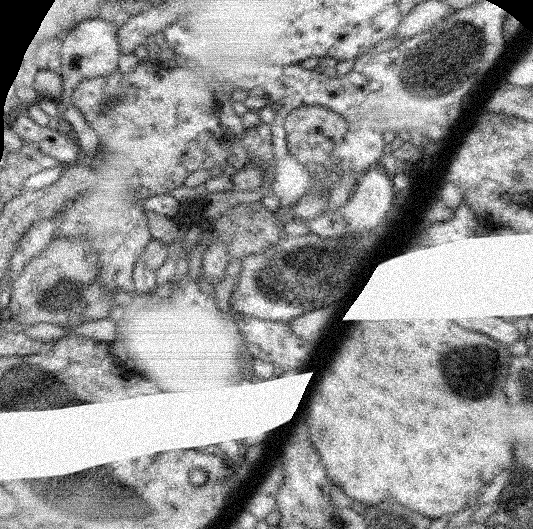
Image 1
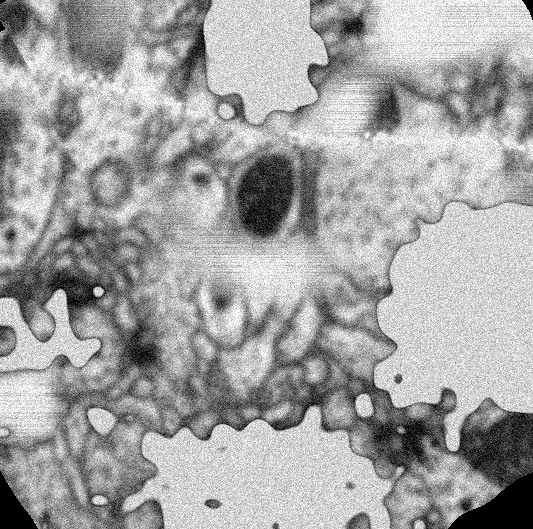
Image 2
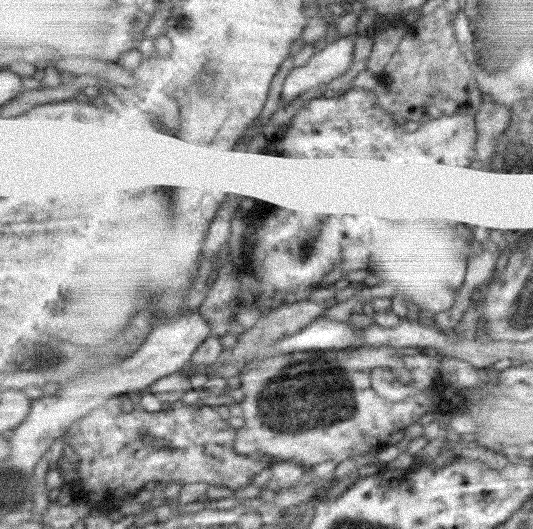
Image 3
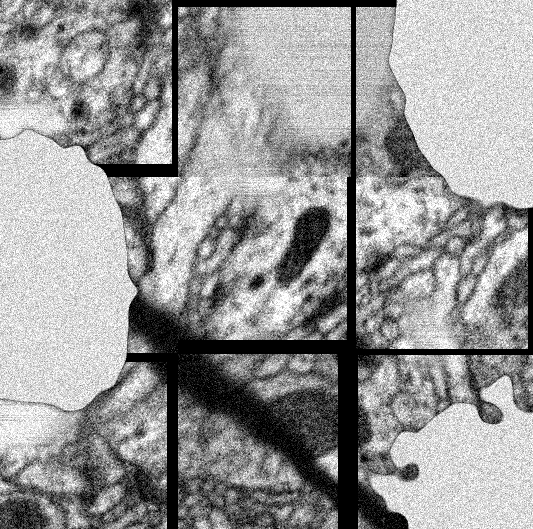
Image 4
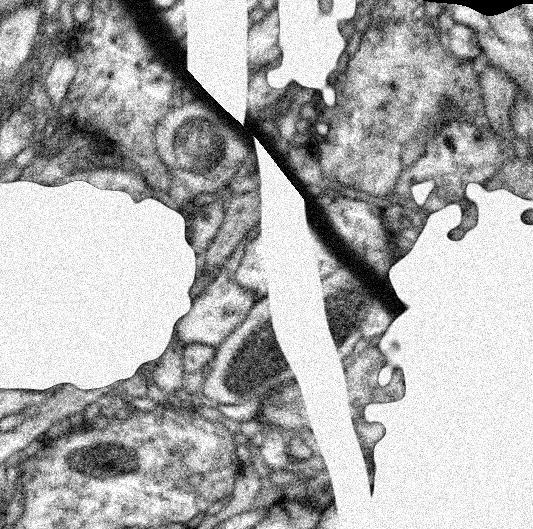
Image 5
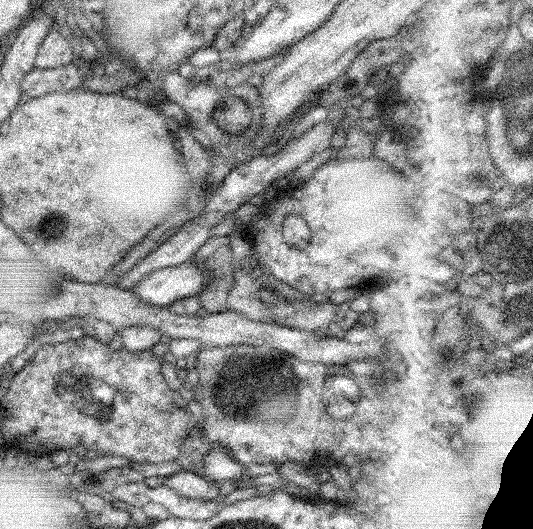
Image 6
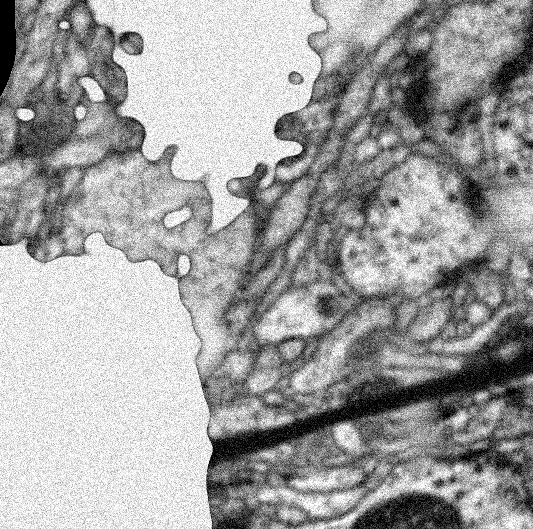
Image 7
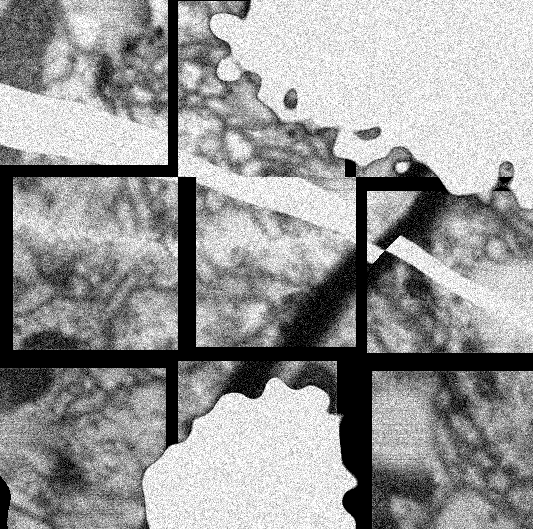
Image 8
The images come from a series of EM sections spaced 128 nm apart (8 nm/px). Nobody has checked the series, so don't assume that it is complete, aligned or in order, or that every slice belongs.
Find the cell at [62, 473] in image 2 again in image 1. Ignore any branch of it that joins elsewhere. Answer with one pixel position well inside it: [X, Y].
[30, 158]

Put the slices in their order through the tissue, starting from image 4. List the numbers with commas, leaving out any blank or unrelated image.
4, 3, 6, 7, 5, 8, 1, 2

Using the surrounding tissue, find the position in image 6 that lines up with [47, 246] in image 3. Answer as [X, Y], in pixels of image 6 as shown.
[66, 152]

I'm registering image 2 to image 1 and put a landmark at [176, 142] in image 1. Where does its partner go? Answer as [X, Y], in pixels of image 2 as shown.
[83, 328]

